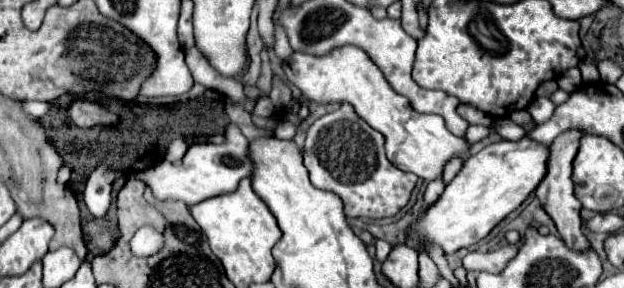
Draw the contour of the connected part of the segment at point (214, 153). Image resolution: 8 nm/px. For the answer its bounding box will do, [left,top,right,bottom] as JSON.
[140,125,252,205]

